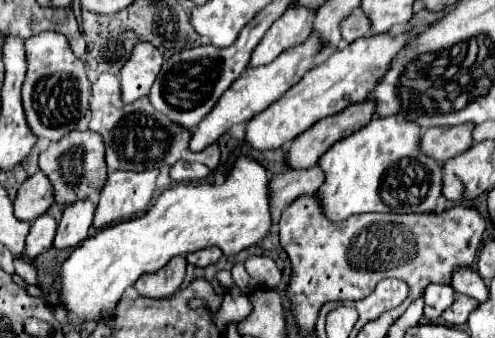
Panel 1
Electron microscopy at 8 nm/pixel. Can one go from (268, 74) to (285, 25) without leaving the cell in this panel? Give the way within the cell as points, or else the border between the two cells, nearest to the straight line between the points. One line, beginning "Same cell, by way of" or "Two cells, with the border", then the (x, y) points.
Two cells, with the border (247, 68), (259, 68), (272, 63), (281, 53), (304, 43), (312, 35), (312, 32)

